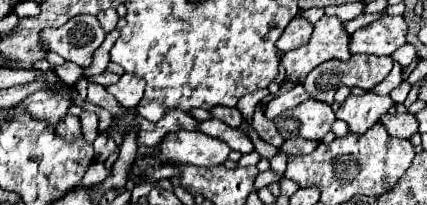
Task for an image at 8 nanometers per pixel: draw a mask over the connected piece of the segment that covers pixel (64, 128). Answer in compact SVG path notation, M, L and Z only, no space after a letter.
M67 114L59 124L57 124L57 134L63 138L63 140L67 140L67 142L75 142L77 138L81 138L83 134L81 134L81 120L77 118L77 116L71 116L71 114Z

